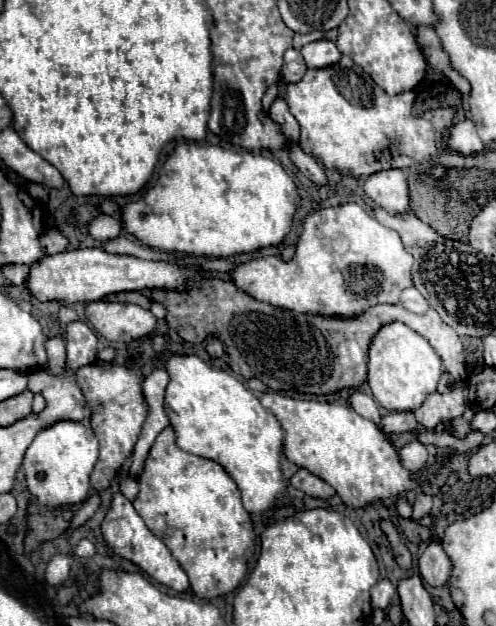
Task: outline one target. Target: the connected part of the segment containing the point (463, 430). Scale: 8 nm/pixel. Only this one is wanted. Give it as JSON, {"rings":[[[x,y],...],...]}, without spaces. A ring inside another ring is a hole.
{"rings":[[[470,408],[466,409],[466,412],[454,420],[450,420],[450,426],[452,426],[452,434],[458,436],[458,438],[464,438],[472,432],[472,426],[470,426],[470,420],[473,419],[475,412]]]}

